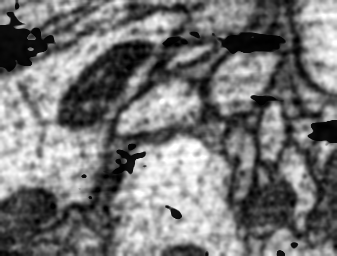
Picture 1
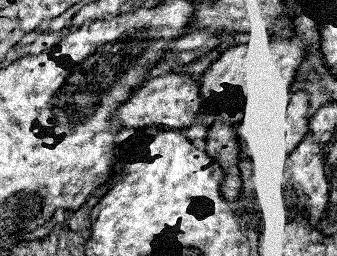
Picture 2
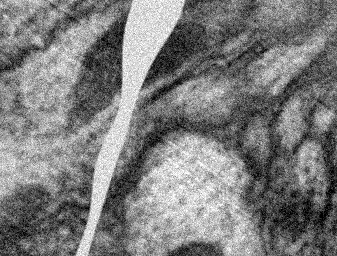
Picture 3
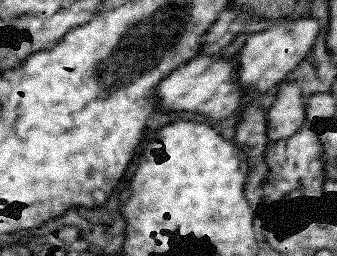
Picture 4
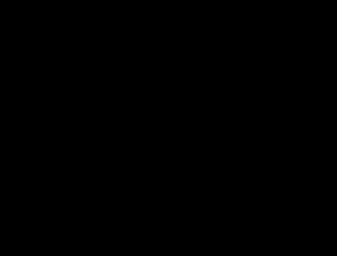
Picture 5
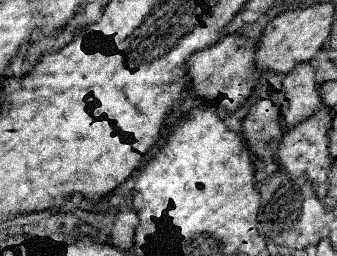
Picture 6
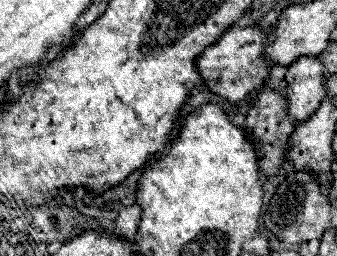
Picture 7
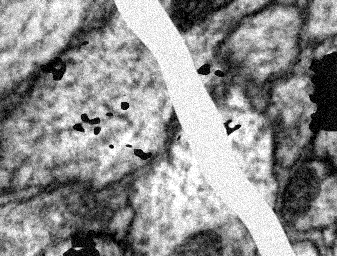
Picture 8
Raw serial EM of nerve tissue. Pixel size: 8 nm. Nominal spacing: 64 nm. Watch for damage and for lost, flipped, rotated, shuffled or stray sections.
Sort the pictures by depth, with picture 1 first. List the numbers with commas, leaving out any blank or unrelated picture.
1, 2, 3, 4, 6, 7, 8

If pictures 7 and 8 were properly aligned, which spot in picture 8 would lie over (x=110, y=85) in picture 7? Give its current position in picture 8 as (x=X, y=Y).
(x=99, y=91)

